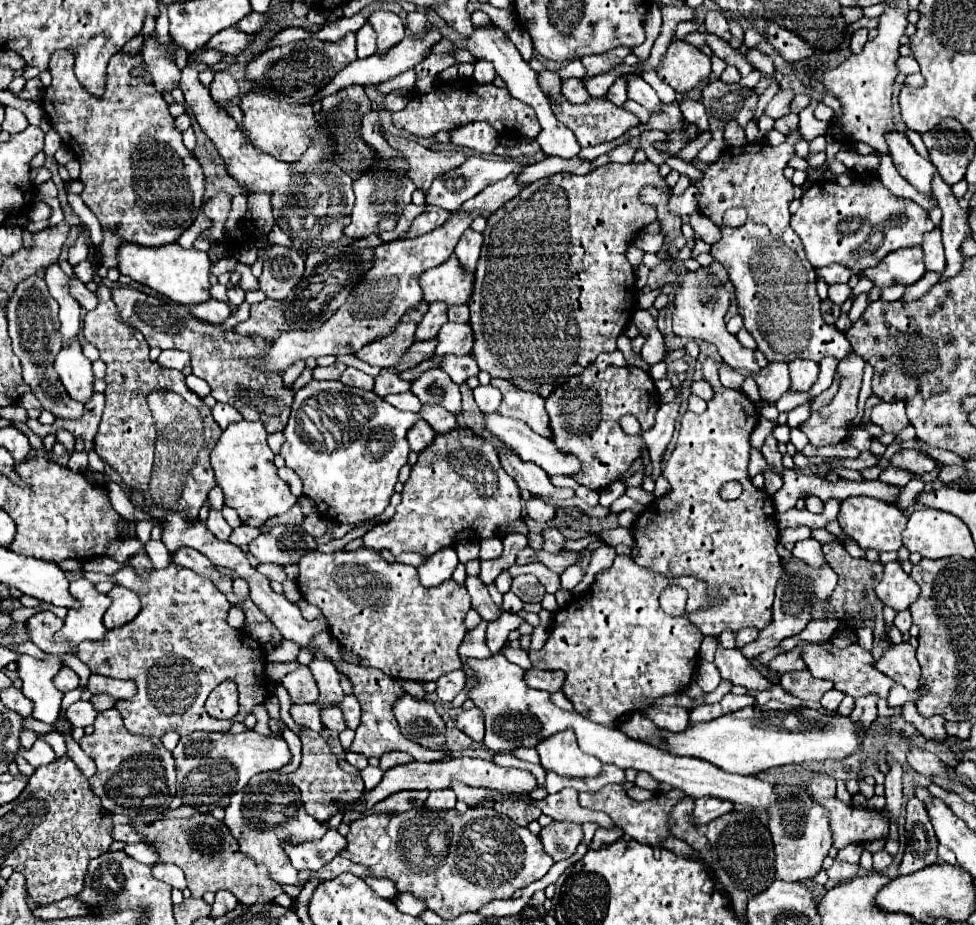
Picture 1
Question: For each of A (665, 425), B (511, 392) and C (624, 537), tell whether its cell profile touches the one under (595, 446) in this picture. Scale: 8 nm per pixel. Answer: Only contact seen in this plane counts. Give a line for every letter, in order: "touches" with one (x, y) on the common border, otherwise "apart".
A: touches (655, 419)
B: touches (548, 418)
C: apart

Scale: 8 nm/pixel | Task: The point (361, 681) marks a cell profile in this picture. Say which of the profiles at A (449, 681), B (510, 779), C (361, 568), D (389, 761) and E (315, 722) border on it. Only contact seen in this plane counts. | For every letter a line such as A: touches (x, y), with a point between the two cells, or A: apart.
A: apart
B: touches (431, 761)
C: touches (381, 670)
D: touches (400, 751)
E: apart

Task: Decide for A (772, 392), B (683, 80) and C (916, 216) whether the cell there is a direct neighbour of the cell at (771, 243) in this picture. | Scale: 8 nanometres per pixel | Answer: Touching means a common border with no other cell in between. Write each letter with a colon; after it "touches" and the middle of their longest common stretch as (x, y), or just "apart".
A: touches (779, 361)
B: apart
C: touches (801, 243)

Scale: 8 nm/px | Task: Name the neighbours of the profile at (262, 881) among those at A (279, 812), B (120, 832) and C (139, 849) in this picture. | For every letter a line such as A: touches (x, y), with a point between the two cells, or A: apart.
A: touches (254, 861)
B: touches (136, 832)
C: touches (152, 848)

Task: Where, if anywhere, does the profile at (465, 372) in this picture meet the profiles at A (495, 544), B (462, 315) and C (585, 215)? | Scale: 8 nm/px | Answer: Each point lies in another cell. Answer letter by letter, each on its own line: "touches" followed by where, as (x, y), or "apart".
A: apart
B: apart
C: touches (476, 361)

